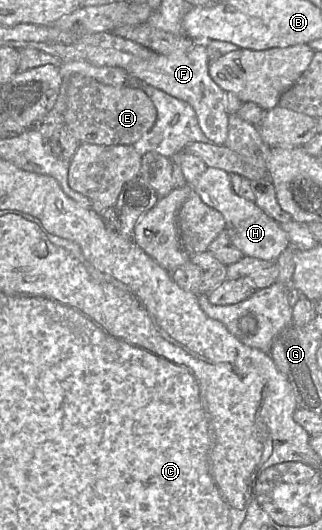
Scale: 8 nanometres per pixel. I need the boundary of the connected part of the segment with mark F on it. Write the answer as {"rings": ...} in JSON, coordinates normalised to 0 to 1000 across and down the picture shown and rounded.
{"rings":[[[606,79],[584,96],[540,96],[525,104],[472,100],[460,111],[416,113],[385,132],[416,151],[475,162],[516,177],[581,192],[602,206],[630,253],[665,274],[699,274],[708,255],[708,213],[693,172],[646,136],[649,108],[634,79]]]}

